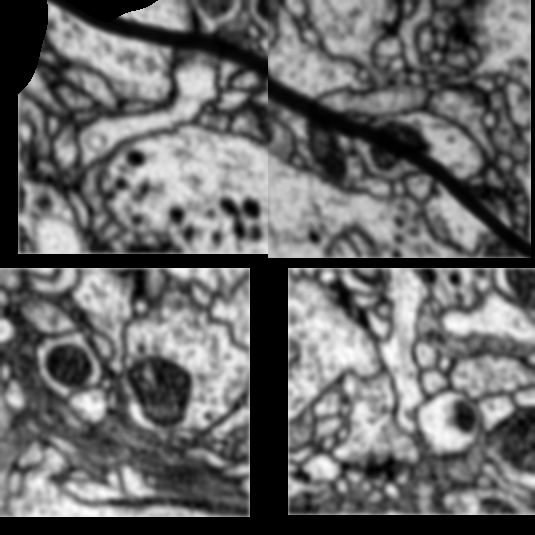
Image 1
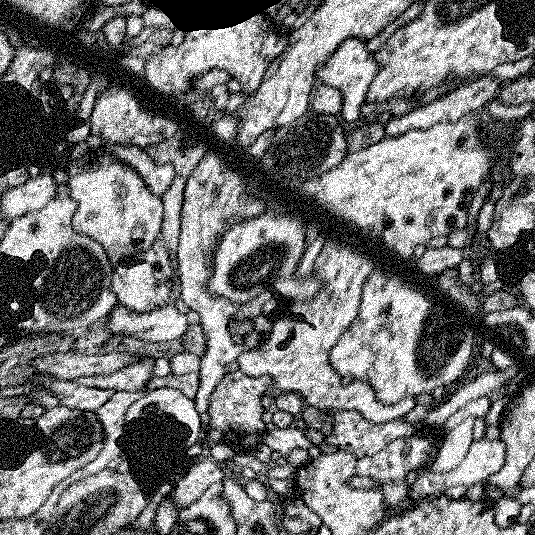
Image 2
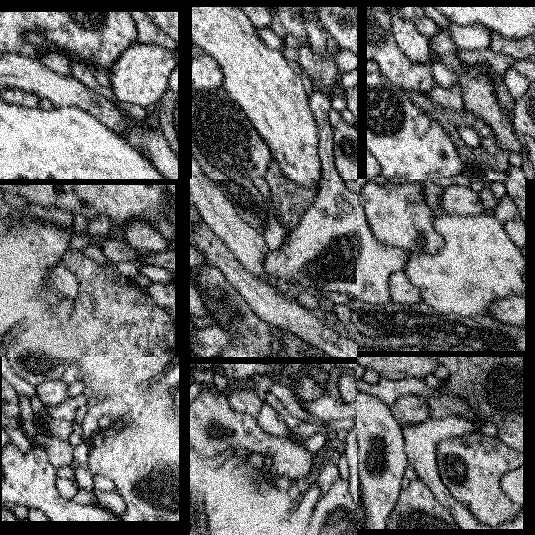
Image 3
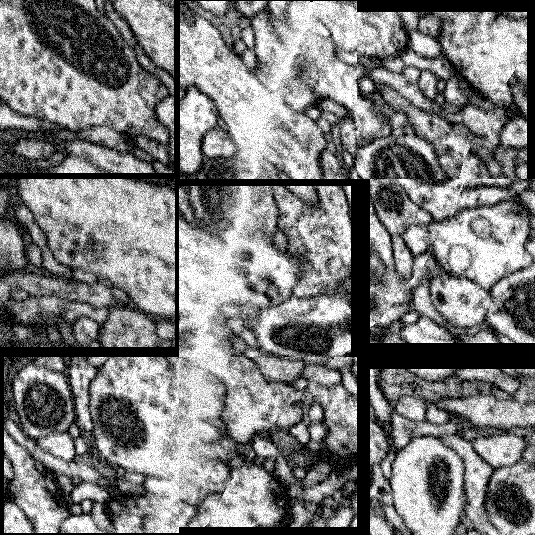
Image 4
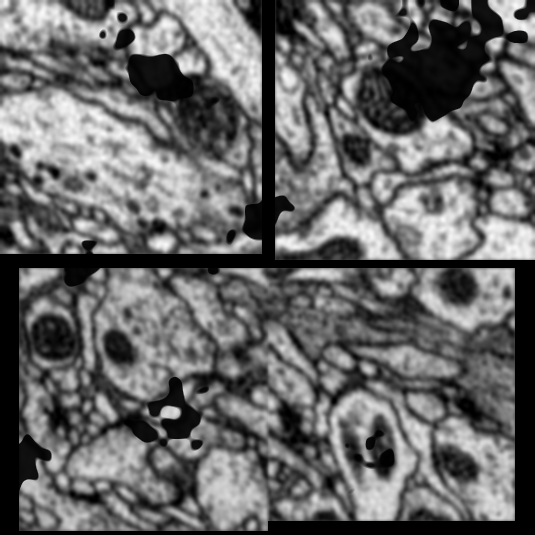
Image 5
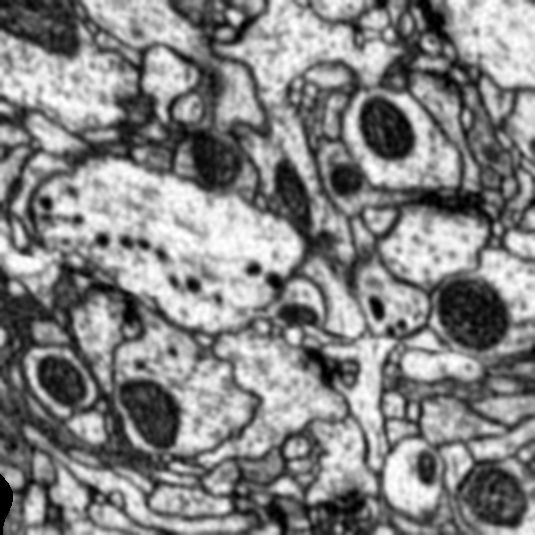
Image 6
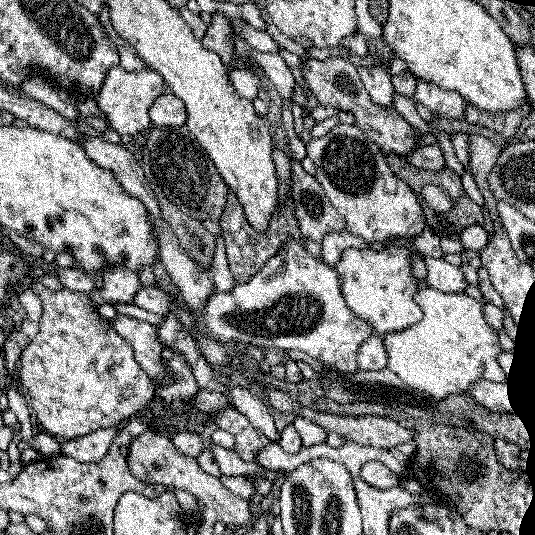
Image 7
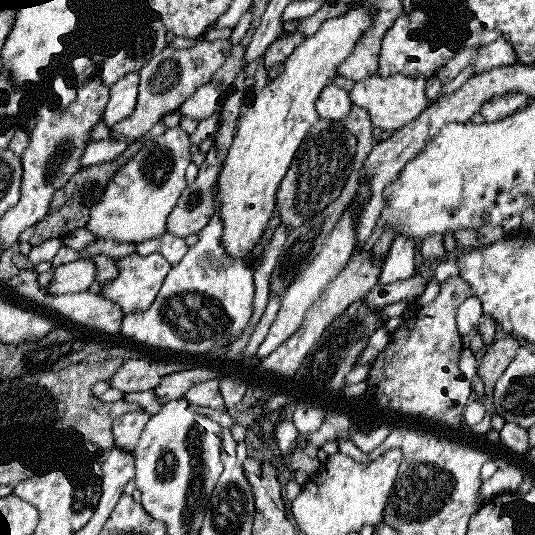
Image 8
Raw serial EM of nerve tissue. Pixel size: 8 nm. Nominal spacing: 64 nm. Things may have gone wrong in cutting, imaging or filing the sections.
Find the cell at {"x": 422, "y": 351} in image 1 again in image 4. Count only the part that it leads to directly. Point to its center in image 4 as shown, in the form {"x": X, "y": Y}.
{"x": 413, "y": 409}

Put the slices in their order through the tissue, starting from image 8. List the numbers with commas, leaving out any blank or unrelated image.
8, 3, 7, 5, 4, 2, 6, 1

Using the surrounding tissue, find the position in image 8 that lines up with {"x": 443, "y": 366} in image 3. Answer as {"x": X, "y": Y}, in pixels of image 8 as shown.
{"x": 91, "y": 382}

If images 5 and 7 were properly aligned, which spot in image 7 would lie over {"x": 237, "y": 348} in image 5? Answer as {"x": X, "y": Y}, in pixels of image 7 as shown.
{"x": 174, "y": 392}

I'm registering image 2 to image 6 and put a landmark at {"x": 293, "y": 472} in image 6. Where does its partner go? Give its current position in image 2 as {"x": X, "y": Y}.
{"x": 291, "y": 425}

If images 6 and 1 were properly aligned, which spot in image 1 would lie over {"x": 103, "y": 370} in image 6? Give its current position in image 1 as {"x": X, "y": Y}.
{"x": 112, "y": 355}

